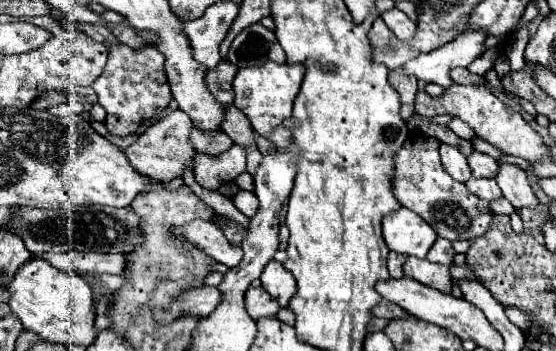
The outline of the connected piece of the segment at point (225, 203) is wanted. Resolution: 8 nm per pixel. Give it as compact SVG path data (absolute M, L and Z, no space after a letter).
M186 169L184 171L182 181L190 186L192 191L202 199L208 206L214 209L215 213L220 216L225 216L231 220L234 220L239 225L246 229L249 226L249 218L242 214L233 204L231 198L223 196L217 191L207 190L201 188L195 181L194 174L191 170Z

